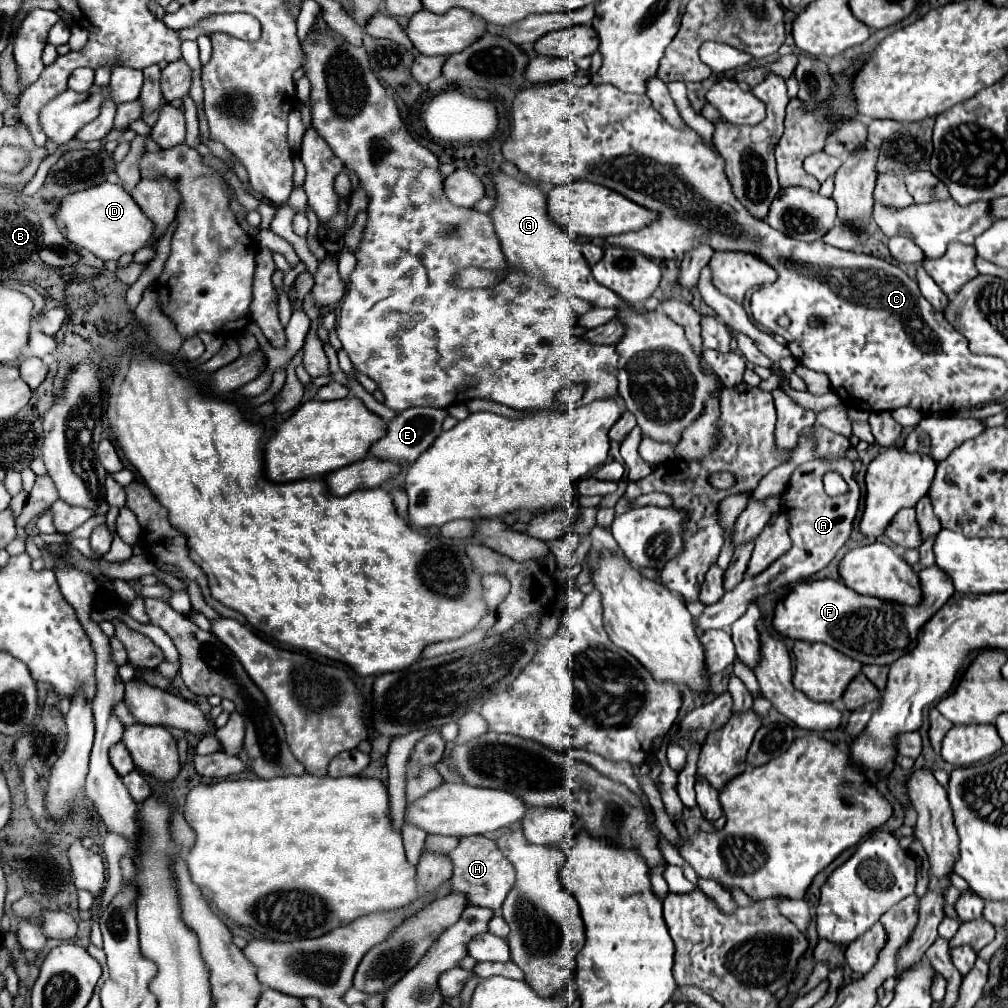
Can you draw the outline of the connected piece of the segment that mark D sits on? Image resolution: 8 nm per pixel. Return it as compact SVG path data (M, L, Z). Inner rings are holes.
M109 182L65 196L59 202L55 218L61 222L69 242L93 252L101 260L119 260L119 256L125 252L133 254L135 250L147 246L153 236L153 222L121 186Z

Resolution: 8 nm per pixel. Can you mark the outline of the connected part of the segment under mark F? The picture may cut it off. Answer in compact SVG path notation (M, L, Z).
M937 566L923 568L919 572L919 582L923 596L917 606L903 606L873 596L861 596L843 582L831 578L799 582L787 594L779 596L773 614L773 628L783 638L829 644L861 664L893 664L897 658L915 648L923 624L927 624L927 620L931 620L931 616L955 592L951 578Z

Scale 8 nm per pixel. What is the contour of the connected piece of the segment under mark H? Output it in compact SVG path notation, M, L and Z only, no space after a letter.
M465 836L461 838L459 846L449 852L449 856L453 860L451 890L467 894L469 904L487 906L499 912L503 900L507 898L507 892L515 886L515 868L513 864L509 864L503 852L499 852L499 846L485 836Z

